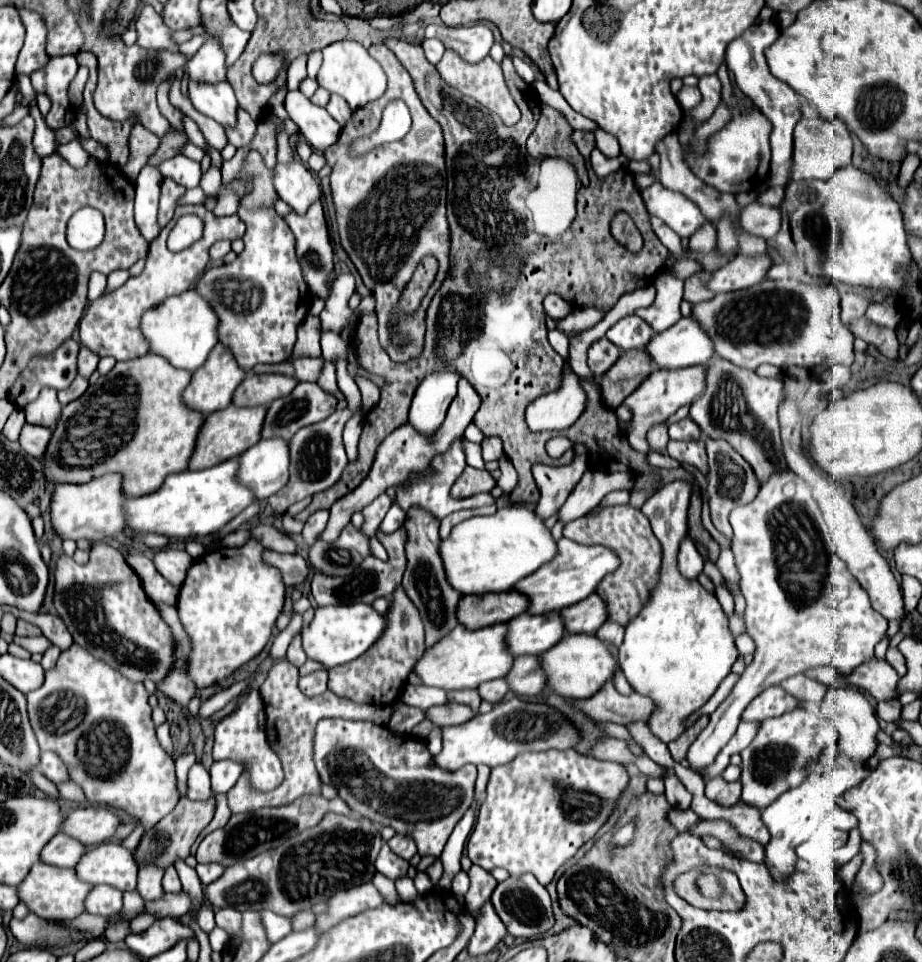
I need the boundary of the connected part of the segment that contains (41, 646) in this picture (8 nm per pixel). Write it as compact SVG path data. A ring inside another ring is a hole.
M15 635L13 643L25 647L31 653L43 653L43 651L47 651L51 647L51 641L47 637L43 637L43 635L41 637L17 637Z

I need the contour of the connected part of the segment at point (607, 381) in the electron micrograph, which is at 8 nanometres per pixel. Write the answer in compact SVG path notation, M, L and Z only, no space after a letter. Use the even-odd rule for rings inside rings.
M637 349L621 353L615 365L599 379L605 407L617 409L621 401L641 385L651 369L653 363L645 351Z

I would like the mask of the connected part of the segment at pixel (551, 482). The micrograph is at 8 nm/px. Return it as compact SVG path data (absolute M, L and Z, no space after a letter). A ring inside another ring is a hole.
M579 445L575 447L575 451L577 457L567 467L549 467L543 463L533 465L533 477L541 491L541 499L535 505L535 511L537 515L541 515L541 519L549 519L561 509L565 499L569 497L569 491L573 491L577 479L581 479L581 475L585 473L585 447Z

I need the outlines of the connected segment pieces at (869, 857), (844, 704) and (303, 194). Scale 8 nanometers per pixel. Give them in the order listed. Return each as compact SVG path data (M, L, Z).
M863 841L863 845L865 845L865 849L861 849L861 853L865 855L865 863L863 863L861 871L857 873L855 881L865 889L865 893L875 893L875 891L879 891L883 887L883 883L881 883L881 875L879 875L877 867L875 867L873 845L865 843L865 841Z
M833 683L827 687L821 709L827 711L827 717L833 721L835 729L839 731L839 751L841 751L841 755L845 755L845 759L849 759L855 765L855 763L863 763L867 757L871 757L875 753L875 749L877 749L875 733L879 731L879 723L875 719L873 705L869 703L869 699L863 693L849 691L849 689L841 687L839 683Z
M301 161L289 165L275 165L275 189L279 197L289 203L299 215L321 199L321 187Z

